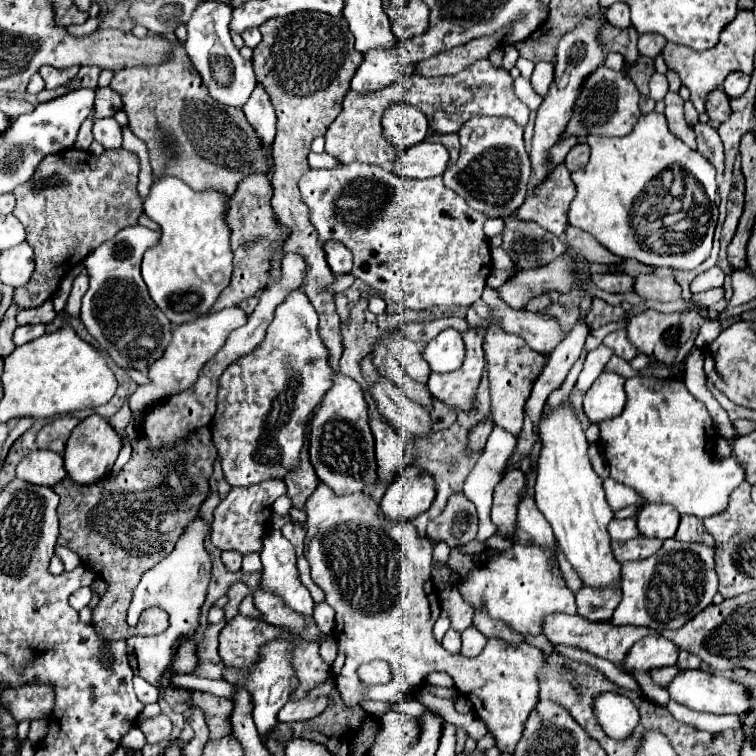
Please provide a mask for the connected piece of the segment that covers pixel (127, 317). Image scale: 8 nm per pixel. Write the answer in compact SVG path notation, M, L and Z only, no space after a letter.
M140 224L128 226L128 228L120 230L112 240L104 242L94 252L90 252L86 256L86 260L84 260L84 266L86 266L88 276L90 276L90 288L82 296L82 314L80 314L80 318L82 318L88 334L100 344L102 350L106 350L112 356L112 360L120 368L136 368L140 372L146 372L146 368L154 360L158 360L164 354L164 348L170 344L172 324L156 308L156 304L148 296L146 284L144 284L142 274L140 274L140 262L144 258L144 252L148 248L152 248L154 244L158 244L158 240L160 240L160 230L148 230L148 228L140 226Z

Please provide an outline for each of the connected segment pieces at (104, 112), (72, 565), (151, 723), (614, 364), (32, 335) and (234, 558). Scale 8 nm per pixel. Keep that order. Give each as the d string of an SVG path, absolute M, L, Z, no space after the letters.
M96 88L96 108L94 108L94 118L104 118L104 116L114 116L118 110L122 110L122 96L108 88Z
M55 546L55 555L62 560L66 572L73 571L82 564L79 556L68 548Z
M158 714L156 718L148 718L148 720L140 720L138 728L144 732L146 740L152 744L158 744L162 740L166 740L172 732L172 722L166 714Z
M613 355L611 365L606 365L605 370L614 371L626 379L636 377L640 374L640 371L634 370L629 362L616 355Z
M44 324L18 326L18 328L14 330L14 344L16 344L16 346L26 344L26 342L30 342L30 340L36 340L36 338L42 336L42 334L44 334Z
M222 552L222 562L228 570L234 572L234 570L240 570L242 556L240 556L240 552Z

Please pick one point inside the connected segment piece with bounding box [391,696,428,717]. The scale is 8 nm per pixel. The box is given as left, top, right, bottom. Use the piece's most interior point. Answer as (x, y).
(411, 706)

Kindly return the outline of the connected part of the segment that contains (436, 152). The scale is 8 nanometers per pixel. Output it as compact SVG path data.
M420 142L406 152L396 152L392 172L406 178L430 178L446 170L448 150L438 142Z

